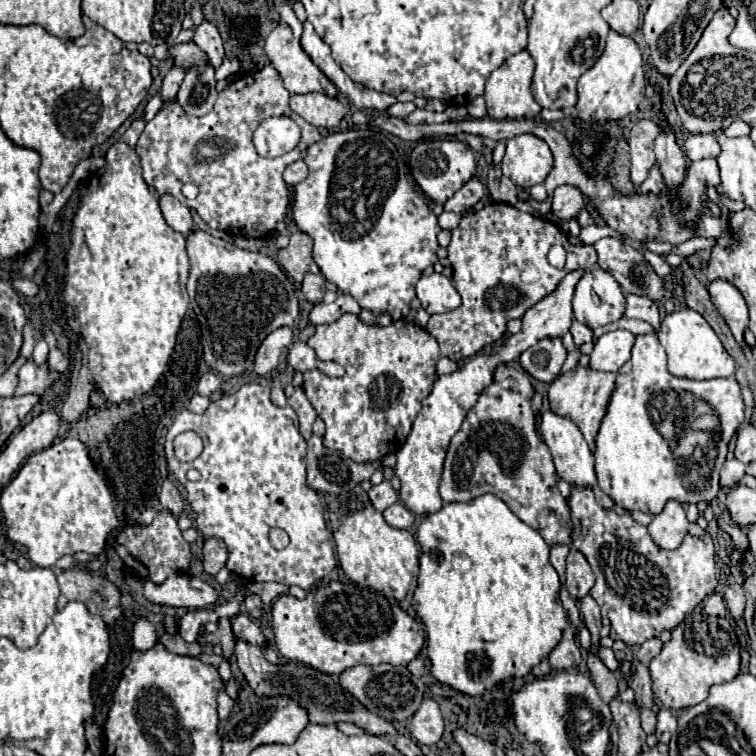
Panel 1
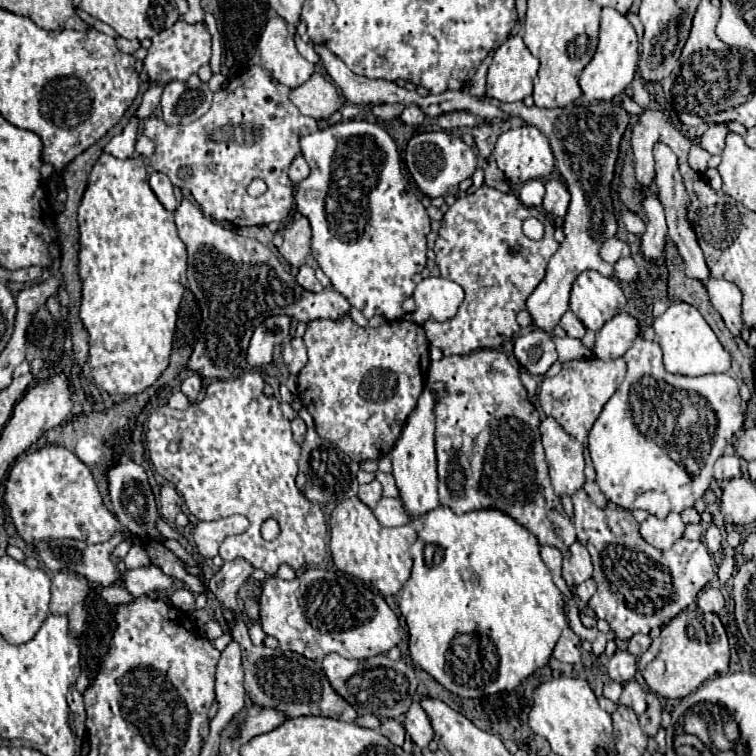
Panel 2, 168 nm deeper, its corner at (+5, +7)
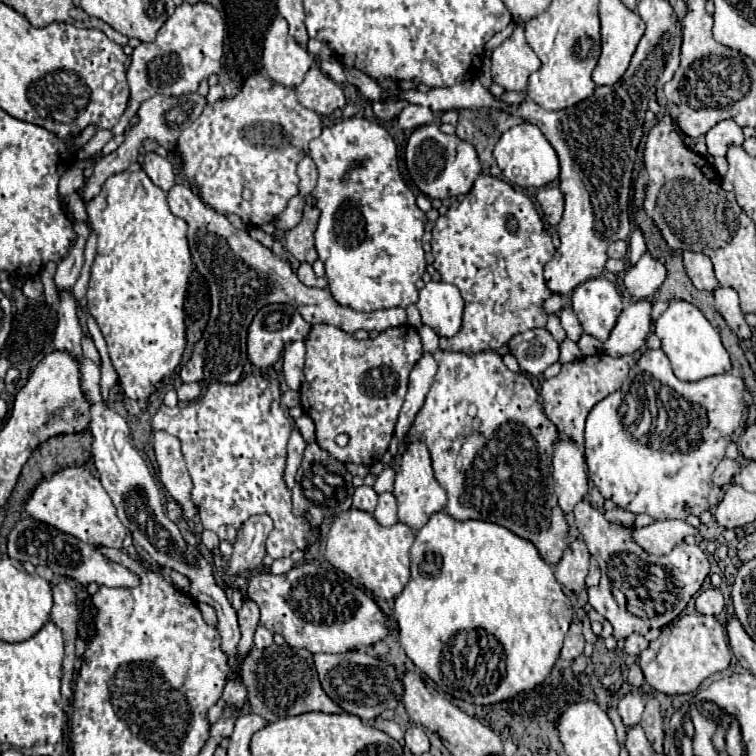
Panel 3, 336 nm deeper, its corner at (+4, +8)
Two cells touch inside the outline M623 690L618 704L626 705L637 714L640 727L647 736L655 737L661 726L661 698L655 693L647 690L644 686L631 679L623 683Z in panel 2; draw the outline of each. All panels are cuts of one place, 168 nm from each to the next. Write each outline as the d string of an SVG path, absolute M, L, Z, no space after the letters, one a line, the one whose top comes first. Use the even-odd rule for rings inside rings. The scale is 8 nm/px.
M635 679L623 683L622 686L623 690L618 704L623 704L633 709L633 712L636 713L637 716L643 714L647 708L646 695L647 692L649 692L647 686L643 687L643 685Z
M647 692L646 703L647 708L643 714L638 715L640 727L647 736L655 737L661 726L661 713L663 707L661 706L661 698L655 693Z

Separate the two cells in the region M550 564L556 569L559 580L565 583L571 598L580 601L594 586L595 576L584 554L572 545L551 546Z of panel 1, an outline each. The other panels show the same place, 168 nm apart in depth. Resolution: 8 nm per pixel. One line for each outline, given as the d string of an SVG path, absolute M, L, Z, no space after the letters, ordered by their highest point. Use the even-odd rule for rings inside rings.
M557 545L550 547L549 561L554 569L556 569L556 573L558 573L561 583L565 583L565 571L569 551L569 545Z
M569 545L569 547L570 551L565 571L565 587L571 598L578 602L586 594L590 593L590 589L595 583L595 576L584 554L572 545Z

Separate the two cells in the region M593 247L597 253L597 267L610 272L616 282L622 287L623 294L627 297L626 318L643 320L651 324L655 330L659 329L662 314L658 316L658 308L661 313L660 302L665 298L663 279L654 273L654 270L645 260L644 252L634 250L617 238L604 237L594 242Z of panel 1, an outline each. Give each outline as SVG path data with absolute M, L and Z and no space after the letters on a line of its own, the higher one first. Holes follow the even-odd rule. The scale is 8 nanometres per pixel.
M611 237L600 238L593 247L597 253L597 267L610 272L625 296L646 295L652 301L662 302L665 298L663 279L646 262L643 251Z
M628 294L626 297L628 307L624 314L626 318L637 318L651 324L655 330L659 329L662 314L658 316L658 308L661 313L661 306L658 302L652 301L646 295Z

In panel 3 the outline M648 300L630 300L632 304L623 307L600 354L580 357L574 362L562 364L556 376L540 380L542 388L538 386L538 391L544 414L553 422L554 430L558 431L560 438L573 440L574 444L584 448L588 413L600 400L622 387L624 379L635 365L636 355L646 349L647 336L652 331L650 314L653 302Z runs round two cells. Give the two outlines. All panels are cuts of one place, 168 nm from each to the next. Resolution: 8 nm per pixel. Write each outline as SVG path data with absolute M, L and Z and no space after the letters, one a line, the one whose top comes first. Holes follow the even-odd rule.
M649 299L630 300L632 304L630 304L630 306L626 304L623 307L622 313L616 321L614 329L610 332L610 337L603 343L602 351L605 352L605 354L609 354L609 356L612 357L620 357L624 355L636 356L646 349L647 336L652 331L650 314L652 313L653 302L648 300Z
M602 351L594 356L584 356L574 362L562 364L556 376L540 380L542 388L538 386L538 391L544 414L553 422L554 430L558 431L560 438L573 440L574 444L584 448L588 413L600 400L622 387L635 361L636 356L633 355L612 357Z

